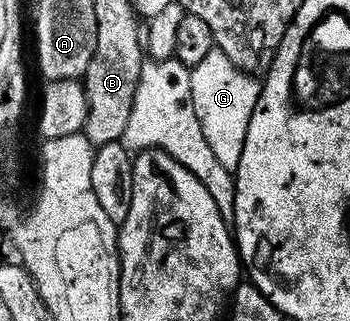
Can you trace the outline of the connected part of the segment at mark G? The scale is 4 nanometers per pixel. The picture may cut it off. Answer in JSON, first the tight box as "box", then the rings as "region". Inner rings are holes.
{"box":[189,48,261,175],"region":[[[213,48],[207,51],[206,57],[198,65],[189,70],[191,75],[191,103],[195,107],[195,115],[199,115],[199,127],[203,127],[203,135],[211,147],[211,158],[221,169],[226,169],[229,175],[236,174],[239,158],[243,155],[243,143],[247,139],[247,123],[251,123],[251,115],[255,111],[255,103],[261,94],[261,81],[254,74],[245,73],[222,49]]]}

